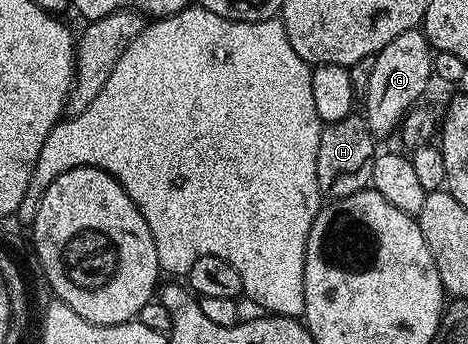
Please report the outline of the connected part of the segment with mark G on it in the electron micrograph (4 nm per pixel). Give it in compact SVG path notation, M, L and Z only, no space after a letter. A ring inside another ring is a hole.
M420 28L408 29L403 31L403 35L395 35L395 39L391 39L391 43L387 43L387 47L375 55L375 71L371 71L367 91L363 94L363 116L374 138L381 139L392 129L394 132L405 120L409 110L420 102L417 100L424 95L429 81L434 80L434 56L434 50Z

